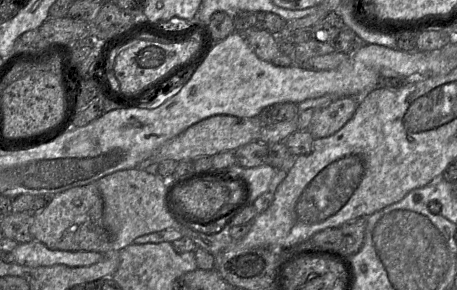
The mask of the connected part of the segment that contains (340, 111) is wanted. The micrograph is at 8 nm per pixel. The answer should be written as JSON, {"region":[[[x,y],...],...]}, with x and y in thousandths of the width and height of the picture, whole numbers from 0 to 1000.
{"region":[[[744,334],[691,372],[674,448],[687,476],[718,472],[744,448],[775,397],[783,362],[777,334]]]}

